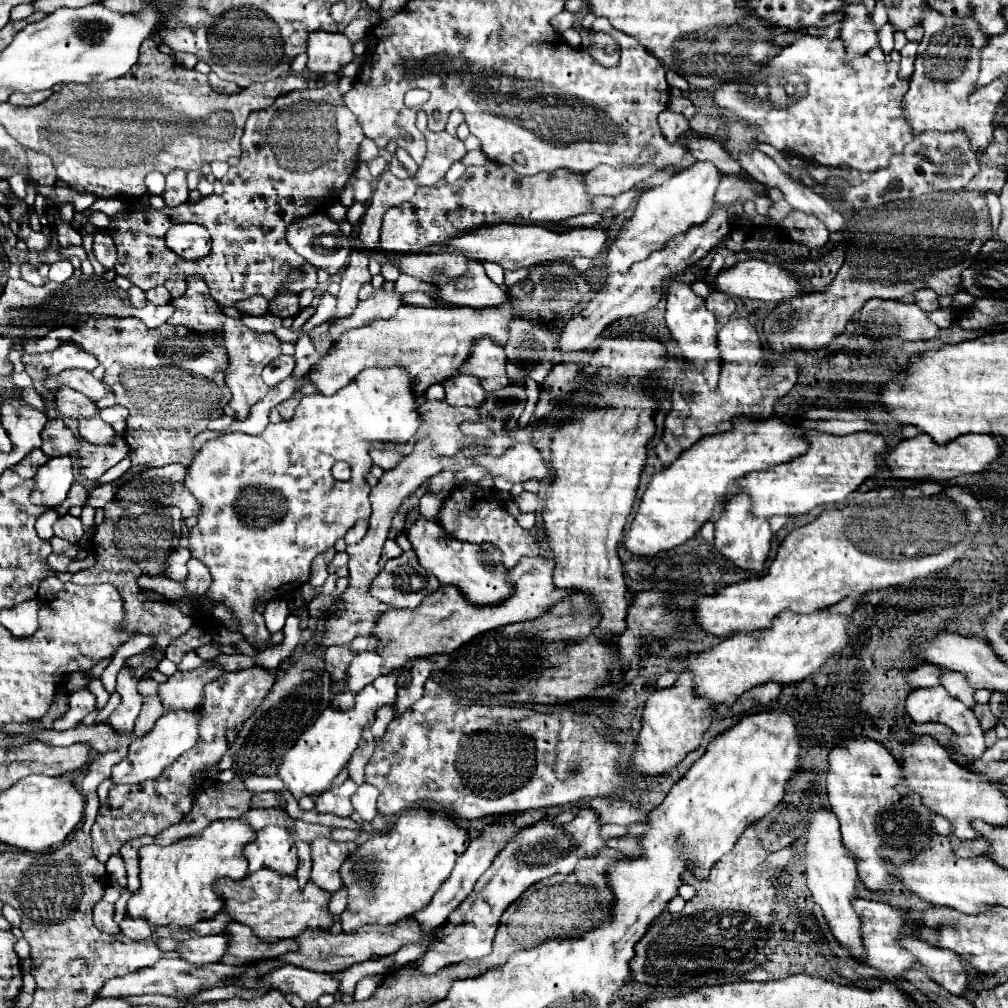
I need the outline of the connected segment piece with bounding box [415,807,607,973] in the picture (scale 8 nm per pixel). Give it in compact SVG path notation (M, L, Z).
M581 807L573 823L569 825L545 825L545 819L521 829L493 859L491 867L475 883L475 889L467 899L449 915L447 923L437 931L437 943L427 949L427 953L415 961L423 973L435 973L447 965L481 959L491 953L491 943L499 929L499 919L503 911L533 883L551 877L555 873L573 873L579 859L597 855L607 847L607 839L601 835L599 817L591 813L589 807Z

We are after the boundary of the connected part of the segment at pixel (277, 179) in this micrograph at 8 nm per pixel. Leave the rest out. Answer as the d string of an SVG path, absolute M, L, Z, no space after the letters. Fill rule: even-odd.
M327 85L321 89L319 87L303 89L279 97L271 107L263 111L251 113L245 123L245 133L240 140L242 151L240 161L229 169L225 181L221 181L225 185L225 191L221 195L201 197L201 201L193 205L185 203L175 208L163 207L163 209L149 207L145 213L141 211L117 213L109 229L125 235L115 237L117 255L119 255L115 271L119 275L127 275L131 283L141 287L143 291L155 285L165 285L173 298L181 297L185 293L187 277L203 277L211 291L211 297L221 307L235 307L239 301L249 299L253 295L263 295L269 301L277 295L269 305L271 315L279 315L279 317L299 315L301 305L299 305L299 295L295 293L301 293L303 289L313 289L313 291L317 289L317 269L313 269L313 265L309 265L303 257L299 257L291 249L291 245L285 241L285 229L299 215L305 215L307 209L325 207L339 199L339 195L329 195L329 193L337 193L345 187L351 171L357 165L359 143L365 139L365 135L361 133L361 125L357 125L357 117L349 113L349 109L339 101L339 97L341 95L337 93L337 85L335 87ZM179 217L187 217L185 221L189 223L201 223L211 233L213 243L211 243L211 253L207 257L187 260L169 250L161 230L168 230L171 227L171 219L176 219L179 223ZM291 269L301 269L305 273L303 279L289 281L287 275Z

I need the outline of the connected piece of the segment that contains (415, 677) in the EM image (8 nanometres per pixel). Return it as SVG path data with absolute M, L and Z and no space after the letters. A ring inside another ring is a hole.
M419 657L419 659L413 659L411 661L413 665L411 665L411 669L409 669L409 677L411 677L411 685L409 687L423 687L423 683L429 679L429 675L431 675L431 661L429 659L423 659L423 657Z

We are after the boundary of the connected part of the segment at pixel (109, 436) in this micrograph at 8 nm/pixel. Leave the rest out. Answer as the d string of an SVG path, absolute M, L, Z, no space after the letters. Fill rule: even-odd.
M99 415L93 419L79 419L79 435L83 435L83 439L93 445L107 445L115 439L113 427L107 425Z

